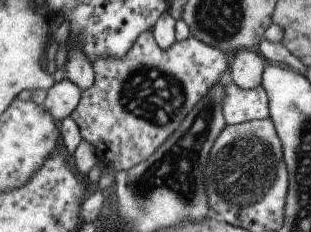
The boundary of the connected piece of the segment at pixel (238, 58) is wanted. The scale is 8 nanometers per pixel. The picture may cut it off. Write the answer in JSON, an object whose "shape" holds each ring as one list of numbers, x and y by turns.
{"shape":[[237,50,231,65,231,78,243,90,257,88,262,84,265,70,263,58,252,50]]}

